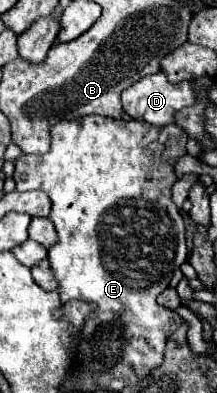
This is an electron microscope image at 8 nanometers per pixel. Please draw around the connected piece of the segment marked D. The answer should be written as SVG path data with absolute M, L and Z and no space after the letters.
M163 72L145 76L143 80L135 82L133 86L129 86L127 90L123 90L121 94L123 100L123 108L125 112L135 118L135 120L143 120L147 124L153 126L165 126L165 124L175 124L175 114L183 108L195 106L197 102L197 92L191 88L191 82L181 82L181 84L171 84L167 80L167 76Z

